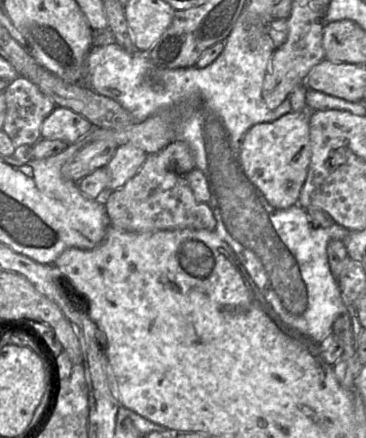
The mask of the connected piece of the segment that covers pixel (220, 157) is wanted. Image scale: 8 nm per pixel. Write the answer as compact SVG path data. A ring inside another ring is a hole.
M262 23L251 26L249 43L238 42L231 45L225 41L222 53L205 68L160 68L152 63L148 52L136 49L133 53L128 53L114 41L91 48L87 58L86 87L118 102L132 114L136 122L143 122L157 111L176 104L194 105L195 111L181 122L175 140L185 141L189 145L195 157L196 168L204 173L208 181L210 200L207 204L216 219L215 232L234 250L279 318L321 343L332 332L335 320L346 306L330 268L327 245L331 240L343 241L350 231L337 224L329 228L315 226L299 204L287 209L272 207L249 179L241 161L242 140L252 126L275 121L292 111L290 98L274 110L270 110L262 98L262 86L274 50L266 25Z

